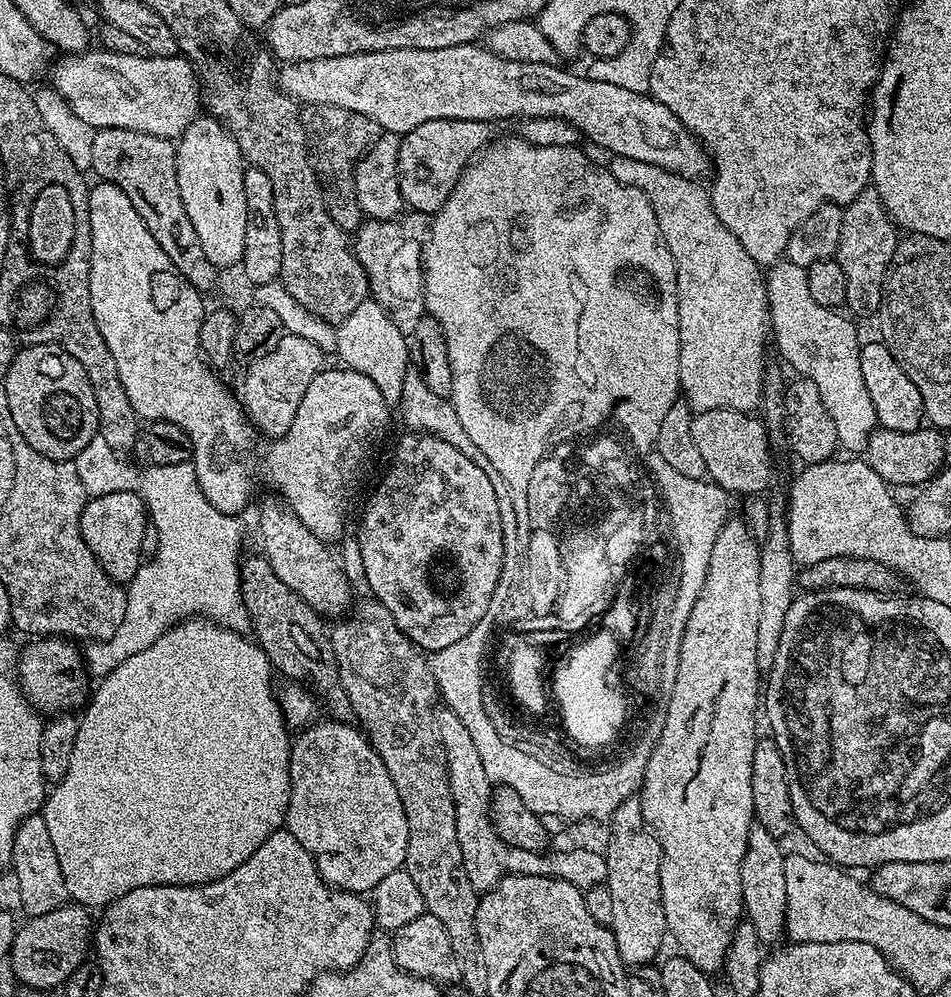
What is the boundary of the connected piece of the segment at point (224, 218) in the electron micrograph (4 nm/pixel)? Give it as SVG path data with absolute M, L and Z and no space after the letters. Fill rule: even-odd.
M200 114L178 138L174 149L176 190L197 231L198 242L202 242L202 254L220 270L227 264L239 265L244 259L248 199L244 188L246 159L238 142L234 142L219 120Z

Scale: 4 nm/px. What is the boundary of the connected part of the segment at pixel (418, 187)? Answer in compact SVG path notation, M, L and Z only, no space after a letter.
M431 120L414 126L414 130L400 137L397 158L397 180L401 187L401 198L411 211L434 214L450 198L454 186L459 182L470 161L493 139L493 125L482 120Z

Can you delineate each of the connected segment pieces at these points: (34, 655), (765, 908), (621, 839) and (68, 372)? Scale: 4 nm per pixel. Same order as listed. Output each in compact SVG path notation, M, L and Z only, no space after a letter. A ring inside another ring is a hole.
M45 636L33 639L28 642L25 648L23 645L19 649L16 675L20 690L24 693L29 704L41 713L55 713L57 711L56 704L65 704L68 707L65 709L76 710L89 699L89 671L85 665L81 649L75 648L72 644L75 643L63 636Z
M754 826L748 831L748 845L746 854L740 863L740 877L742 878L743 911L746 913L747 923L754 926L754 930L761 945L779 945L785 935L784 915L786 914L786 874L784 870L785 849L780 849L781 841L766 829Z
M639 795L626 798L618 810L610 818L612 829L608 832L608 848L606 847L606 870L608 879L608 900L612 903L612 920L610 927L620 955L620 963L625 966L651 964L657 958L656 951L660 948L664 936L666 940L666 925L664 923L664 903L662 902L662 886L660 885L660 863L664 860L664 852L660 849L655 834L648 827L642 815Z
M29 343L17 351L16 357L10 362L10 370L2 378L2 390L6 394L6 402L10 406L10 414L14 418L14 426L26 438L26 442L42 455L52 460L71 461L98 435L98 407L94 402L94 392L89 378L83 370L82 362L71 357L57 344Z

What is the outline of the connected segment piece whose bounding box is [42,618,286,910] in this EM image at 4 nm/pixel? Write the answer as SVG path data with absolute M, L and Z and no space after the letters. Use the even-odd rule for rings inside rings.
M184 618L172 628L166 629L152 645L146 646L146 650L131 655L118 665L96 684L97 688L95 685L90 703L78 716L78 738L74 738L70 766L66 766L63 778L51 785L42 805L46 831L50 834L50 842L54 842L54 854L58 854L58 866L62 866L66 890L75 903L89 910L103 910L122 894L142 886L209 884L242 866L242 862L246 862L246 858L250 858L250 854L254 854L254 850L258 850L258 846L262 846L270 834L281 831L286 818L281 816L276 804L272 804L272 808L248 808L248 804L240 804L240 800L236 800L236 792L240 792L240 788L228 788L228 780L216 772L216 760L208 760L208 756L184 756L184 692L192 692L192 700L196 700L196 684L200 684L200 708L228 708L228 712L232 712L236 704L232 704L228 696L236 696L236 688L228 692L228 684L236 684L236 676L240 676L240 684L244 684L244 680L252 680L252 684L256 684L252 692L260 692L260 696L264 696L264 680L274 680L274 669L259 644L247 635L224 628L208 618Z

